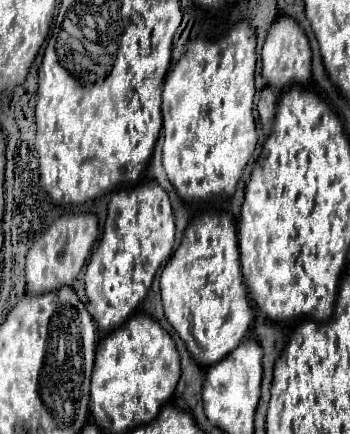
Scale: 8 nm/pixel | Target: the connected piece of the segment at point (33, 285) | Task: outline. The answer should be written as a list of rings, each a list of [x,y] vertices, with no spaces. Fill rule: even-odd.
[[[66,216],[54,222],[46,234],[42,234],[26,256],[26,290],[30,294],[46,294],[62,286],[72,286],[74,278],[84,268],[92,246],[98,238],[98,220],[96,216]]]

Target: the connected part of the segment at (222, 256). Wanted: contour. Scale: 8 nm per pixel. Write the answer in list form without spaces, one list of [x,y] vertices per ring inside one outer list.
[[[203,212],[186,228],[184,240],[160,278],[164,314],[202,368],[224,360],[244,338],[254,318],[240,272],[236,224],[225,212]]]

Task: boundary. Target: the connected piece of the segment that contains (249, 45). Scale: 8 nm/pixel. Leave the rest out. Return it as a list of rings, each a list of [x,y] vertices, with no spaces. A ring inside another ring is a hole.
[[[238,22],[224,38],[208,40],[196,38],[190,42],[186,54],[174,64],[164,80],[162,94],[162,120],[164,120],[164,146],[162,160],[168,180],[176,194],[186,204],[198,204],[212,196],[234,196],[238,180],[256,148],[254,124],[254,68],[256,68],[256,34],[248,22]]]

